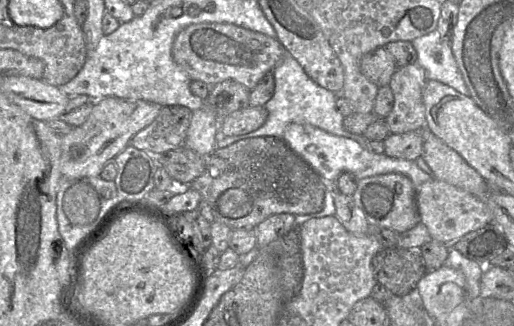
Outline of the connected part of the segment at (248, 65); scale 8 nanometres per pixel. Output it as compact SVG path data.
M228 23L192 24L181 30L175 37L172 47L174 61L186 71L191 81L202 81L214 86L225 80L234 80L252 90L258 82L279 64L286 52L277 38Z

